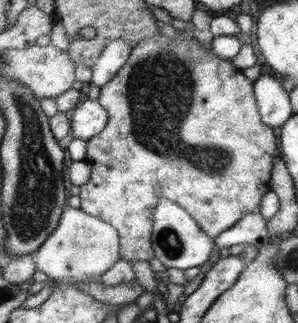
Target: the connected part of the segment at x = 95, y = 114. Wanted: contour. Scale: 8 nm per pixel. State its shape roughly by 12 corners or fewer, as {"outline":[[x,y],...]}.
{"outline":[[98,100],[74,108],[70,127],[88,141],[105,128],[108,114]]}

